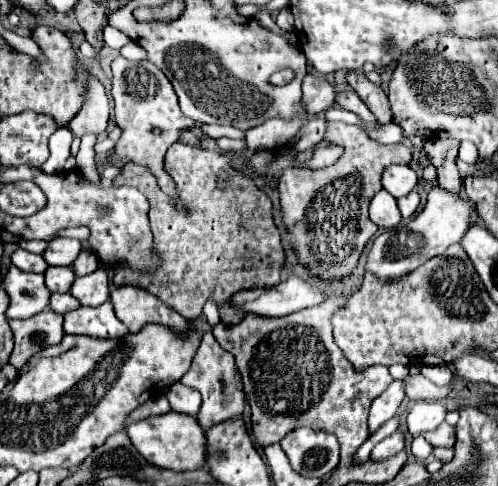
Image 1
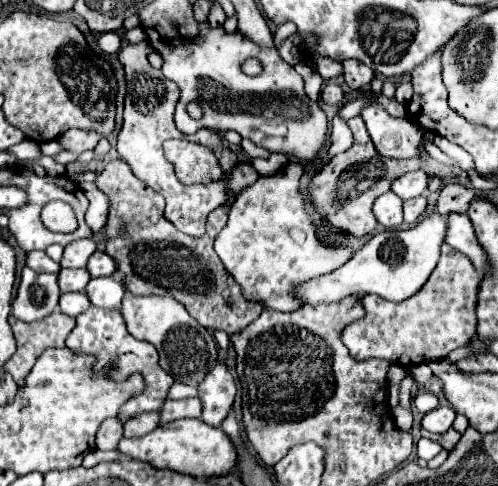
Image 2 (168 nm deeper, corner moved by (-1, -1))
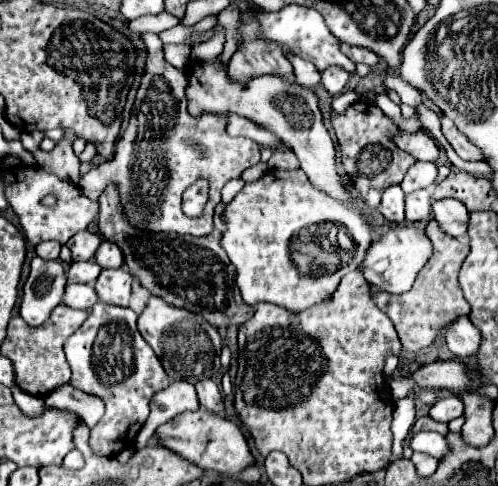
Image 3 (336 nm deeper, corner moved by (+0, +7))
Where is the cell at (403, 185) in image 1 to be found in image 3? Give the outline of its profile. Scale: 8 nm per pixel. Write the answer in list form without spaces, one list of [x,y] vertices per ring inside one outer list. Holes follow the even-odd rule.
[[[416,162],[408,168],[404,180],[402,180],[402,190],[404,194],[410,194],[420,188],[428,188],[430,184],[436,182],[436,164],[432,162]]]

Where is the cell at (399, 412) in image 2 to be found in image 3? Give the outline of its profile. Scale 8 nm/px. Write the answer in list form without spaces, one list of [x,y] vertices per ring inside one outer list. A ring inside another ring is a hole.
[[[392,380],[390,382],[390,390],[392,390],[394,400],[406,398],[408,396],[408,390],[414,386],[416,386],[416,383],[413,380]]]

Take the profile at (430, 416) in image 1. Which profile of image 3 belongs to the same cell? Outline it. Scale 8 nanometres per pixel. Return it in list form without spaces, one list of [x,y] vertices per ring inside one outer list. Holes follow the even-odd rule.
[[[446,396],[446,398],[440,398],[436,400],[430,410],[428,410],[428,416],[436,422],[450,422],[458,416],[464,414],[464,404],[460,398],[456,396]]]

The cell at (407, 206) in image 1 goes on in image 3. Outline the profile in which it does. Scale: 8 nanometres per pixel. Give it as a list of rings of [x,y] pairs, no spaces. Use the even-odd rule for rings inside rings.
[[[416,190],[406,196],[406,222],[420,222],[432,216],[430,194],[426,190]]]

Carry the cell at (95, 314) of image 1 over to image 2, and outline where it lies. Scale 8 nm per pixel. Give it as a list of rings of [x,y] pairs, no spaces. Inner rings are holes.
[[[91,306],[87,312],[77,316],[77,326],[67,338],[67,348],[71,348],[71,352],[89,354],[89,356],[97,358],[93,372],[101,374],[101,376],[109,376],[111,380],[121,382],[121,380],[127,380],[131,374],[143,376],[143,380],[145,380],[143,392],[137,396],[131,396],[125,402],[125,406],[121,408],[121,412],[117,414],[121,424],[125,424],[127,420],[131,420],[143,412],[159,412],[161,410],[161,406],[167,398],[167,392],[173,384],[173,378],[163,368],[159,368],[159,362],[157,362],[159,356],[157,356],[157,350],[153,348],[153,344],[139,342],[127,332],[121,312]]]

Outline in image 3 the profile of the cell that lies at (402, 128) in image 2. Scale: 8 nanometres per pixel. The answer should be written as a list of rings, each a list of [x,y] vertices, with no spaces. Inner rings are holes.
[[[400,130],[400,132],[396,132],[396,134],[392,136],[392,142],[394,142],[400,150],[412,154],[416,160],[432,160],[432,162],[434,162],[434,160],[438,158],[438,146],[436,146],[434,138],[428,136],[426,132],[410,134],[410,132]]]

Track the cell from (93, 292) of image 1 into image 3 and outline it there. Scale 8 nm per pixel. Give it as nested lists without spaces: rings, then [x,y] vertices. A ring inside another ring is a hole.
[[[122,268],[102,270],[98,280],[96,280],[96,294],[104,304],[128,306],[128,302],[130,302],[130,284],[132,284],[130,272],[122,270]]]

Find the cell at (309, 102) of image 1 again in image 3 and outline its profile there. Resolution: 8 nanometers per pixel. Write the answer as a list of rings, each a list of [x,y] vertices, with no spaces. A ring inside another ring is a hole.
[[[328,68],[328,70],[322,72],[322,86],[324,86],[332,96],[338,96],[338,94],[342,94],[348,78],[350,78],[350,74],[344,72],[342,68]]]

